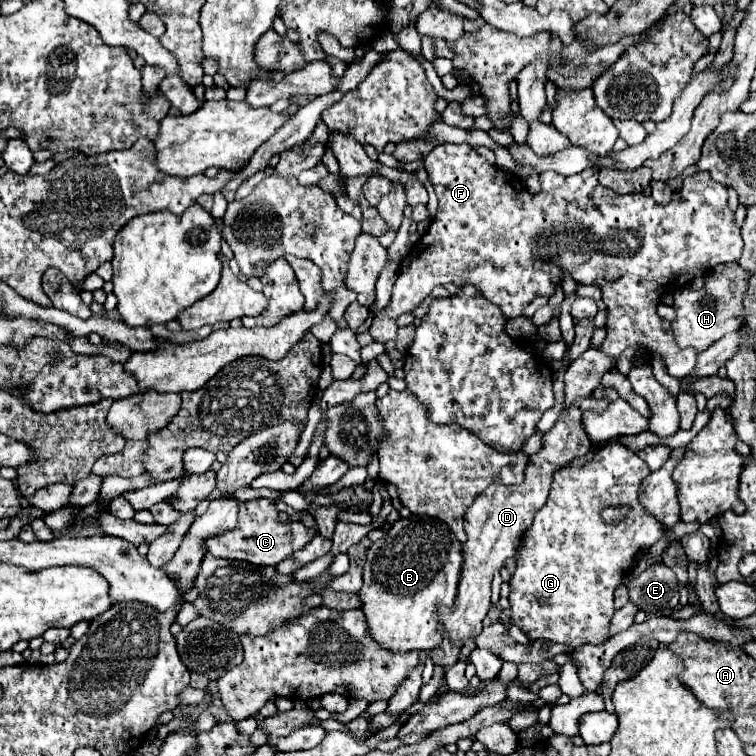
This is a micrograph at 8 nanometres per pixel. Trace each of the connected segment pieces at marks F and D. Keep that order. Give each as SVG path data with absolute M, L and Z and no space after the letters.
M440 144L436 146L426 158L424 158L424 168L428 172L428 176L432 178L432 186L436 190L436 196L438 196L438 214L436 218L432 220L432 228L428 228L428 232L420 238L420 242L416 244L416 250L412 246L412 250L408 252L410 256L406 256L402 262L400 262L400 274L398 274L398 280L394 284L394 290L392 290L392 300L390 304L380 310L376 316L374 316L374 322L370 326L370 334L376 342L388 342L388 340L394 340L396 338L396 318L404 312L412 312L416 306L422 304L422 300L432 292L434 286L438 284L456 284L456 286L462 286L462 284L474 284L476 288L480 288L480 292L492 300L494 304L498 304L504 312L506 318L518 318L522 316L522 310L536 298L536 296L552 296L554 292L554 284L562 280L562 270L570 272L572 278L580 284L596 284L602 288L602 294L604 294L604 304L608 306L608 322L606 322L606 340L602 344L602 352L606 356L612 358L614 366L612 366L612 372L616 370L616 364L618 364L618 358L620 354L626 350L626 348L636 348L636 350L646 350L650 360L654 360L656 356L660 356L662 364L666 366L668 374L674 376L674 378L686 378L694 372L696 368L696 360L698 360L698 352L696 350L682 350L678 348L676 340L674 340L674 332L672 330L664 330L662 328L662 318L658 316L656 312L656 300L660 300L660 296L666 292L666 294L674 294L678 290L678 280L684 278L684 284L692 282L694 278L698 276L704 276L710 268L718 266L718 264L724 264L724 262L738 262L738 258L742 256L742 238L740 238L740 228L736 224L736 218L734 218L734 212L730 210L728 206L728 190L714 182L710 178L708 172L696 172L694 176L686 176L684 178L684 186L680 190L674 192L674 198L670 204L662 206L662 204L656 204L652 198L644 196L644 194L616 194L616 192L610 192L608 188L602 188L602 184L598 182L598 170L596 168L588 168L586 172L580 172L580 174L574 174L574 176L560 176L556 172L542 172L540 174L540 182L542 182L542 192L540 194L528 194L526 188L520 184L520 178L514 176L514 174L508 174L506 170L500 170L498 166L492 166L486 162L484 156L480 156L470 144Z
M582 400L578 408L570 408L570 412L562 412L558 422L550 432L544 434L542 448L534 456L530 456L530 468L526 468L526 484L522 488L514 488L514 492L502 492L502 488L490 488L490 492L482 492L478 500L466 512L466 568L462 568L462 584L458 584L458 600L450 612L442 612L442 624L446 628L444 642L432 650L432 662L448 668L458 662L458 654L462 644L468 638L476 638L482 632L482 620L490 610L490 586L496 572L500 572L508 558L516 556L516 548L522 540L522 534L530 528L534 514L546 504L550 484L554 472L568 466L574 458L584 456L590 450L590 438L582 428L582 412L586 408L606 408L608 400Z

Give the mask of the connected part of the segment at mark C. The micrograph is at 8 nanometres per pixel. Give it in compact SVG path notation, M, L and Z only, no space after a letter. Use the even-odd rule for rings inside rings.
M256 500L256 502L242 502L238 526L234 530L212 536L204 544L206 544L206 550L218 558L244 560L244 562L258 564L258 566L276 566L284 558L288 558L292 552L302 550L312 540L314 534L316 530L306 528L302 522L292 520L290 524L282 524L278 520L278 508L274 502Z

